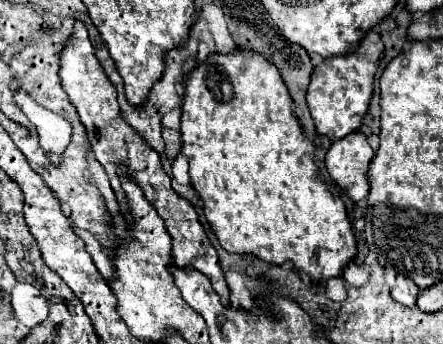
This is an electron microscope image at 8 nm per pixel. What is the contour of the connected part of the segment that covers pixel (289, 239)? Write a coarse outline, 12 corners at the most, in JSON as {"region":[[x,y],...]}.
{"region":[[280,70],[186,80],[190,182],[224,250],[328,280],[356,254]]}

